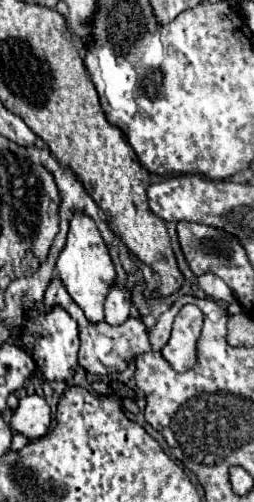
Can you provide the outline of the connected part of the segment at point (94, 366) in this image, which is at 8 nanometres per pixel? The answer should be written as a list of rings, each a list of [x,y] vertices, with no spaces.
[[[53,278],[51,284],[47,286],[43,304],[45,304],[45,312],[51,312],[59,304],[77,322],[77,326],[79,326],[79,342],[81,342],[79,364],[81,364],[81,368],[85,368],[85,372],[91,372],[91,374],[97,374],[97,376],[123,372],[127,368],[129,360],[133,360],[135,356],[151,350],[151,342],[149,342],[149,336],[147,336],[147,330],[145,330],[141,318],[129,318],[121,326],[109,326],[107,322],[91,324],[83,316],[83,310],[71,300],[71,296],[67,296],[67,290],[63,288],[63,284],[59,284],[59,278]]]

